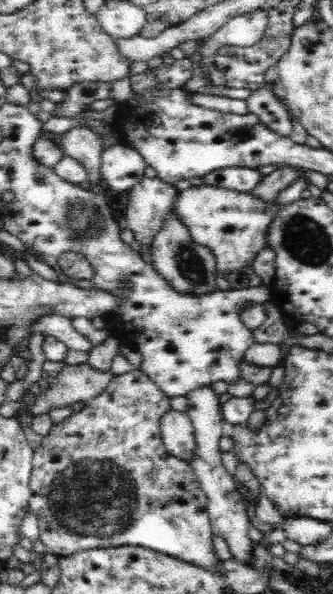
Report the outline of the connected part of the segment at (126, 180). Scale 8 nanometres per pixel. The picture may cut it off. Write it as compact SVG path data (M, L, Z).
M115 145L103 150L100 175L108 189L129 192L142 181L147 168L144 158L126 145Z

